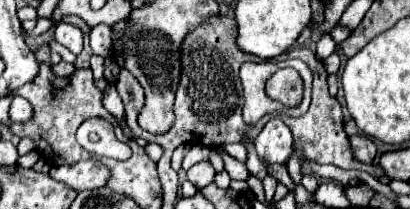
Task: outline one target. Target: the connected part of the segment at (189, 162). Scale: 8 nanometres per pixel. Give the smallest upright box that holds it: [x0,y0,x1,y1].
[182,145,208,169]

